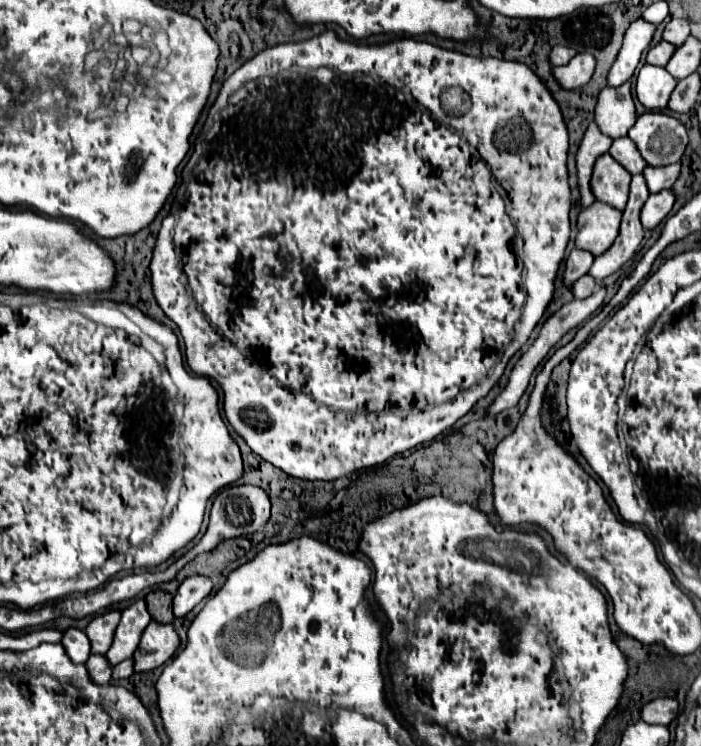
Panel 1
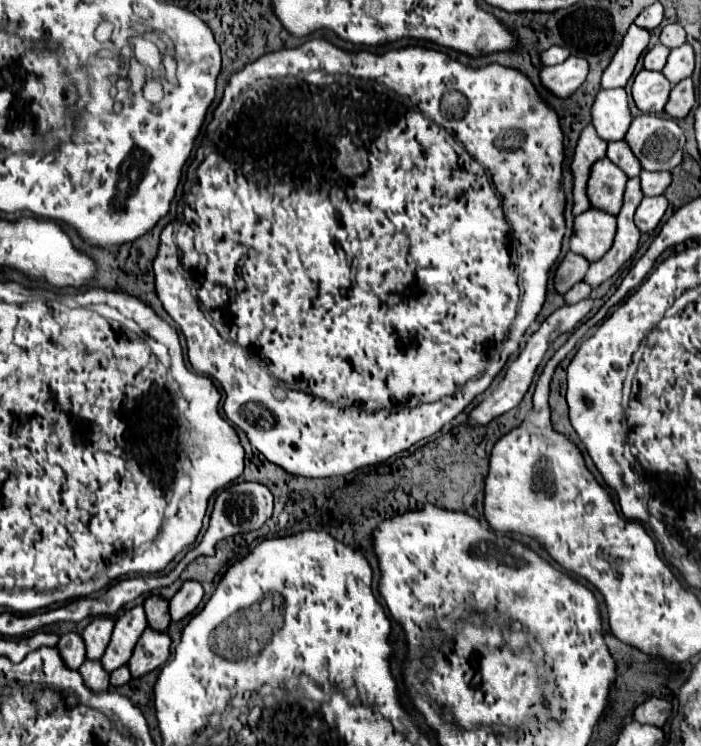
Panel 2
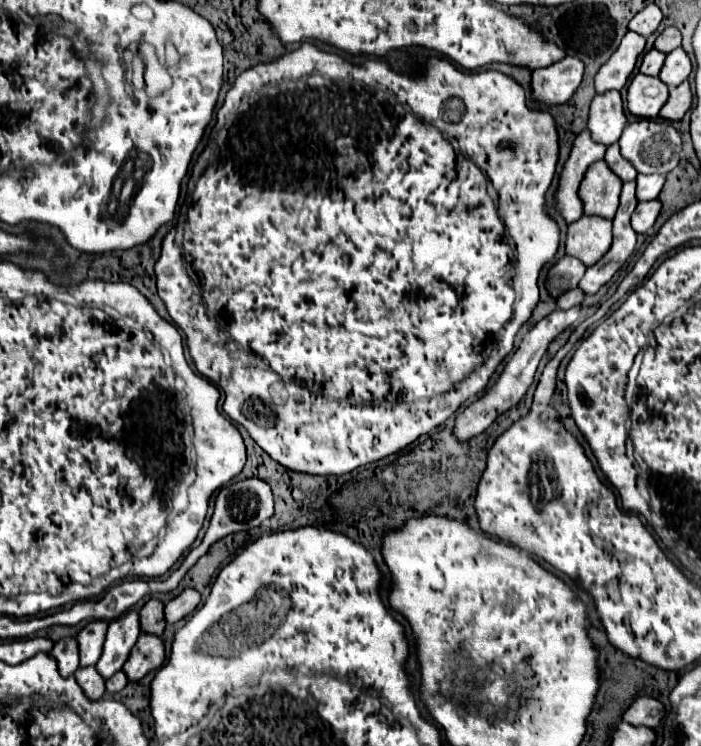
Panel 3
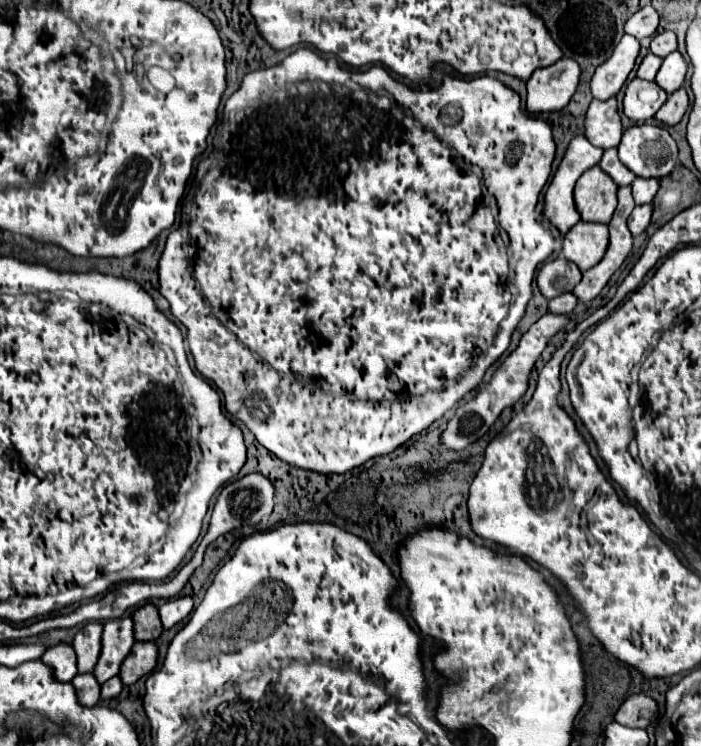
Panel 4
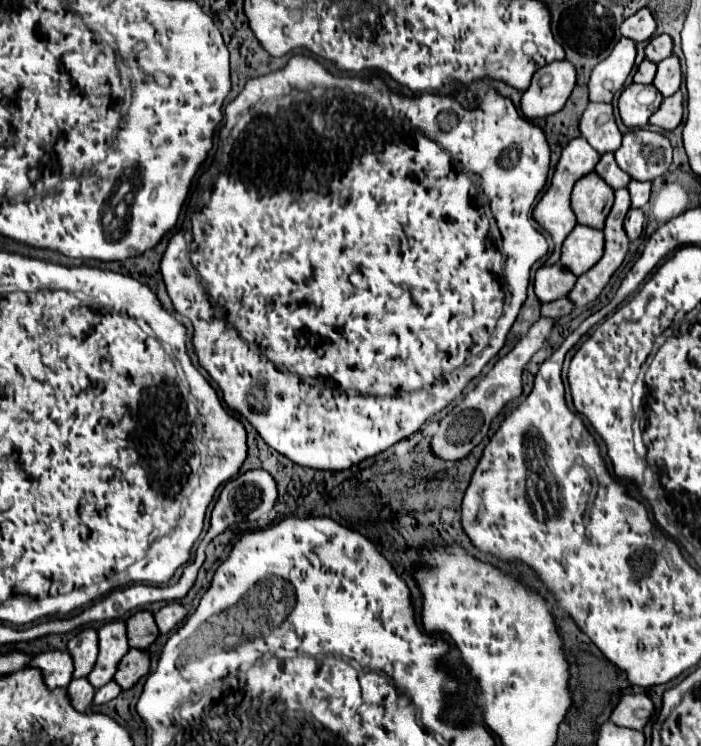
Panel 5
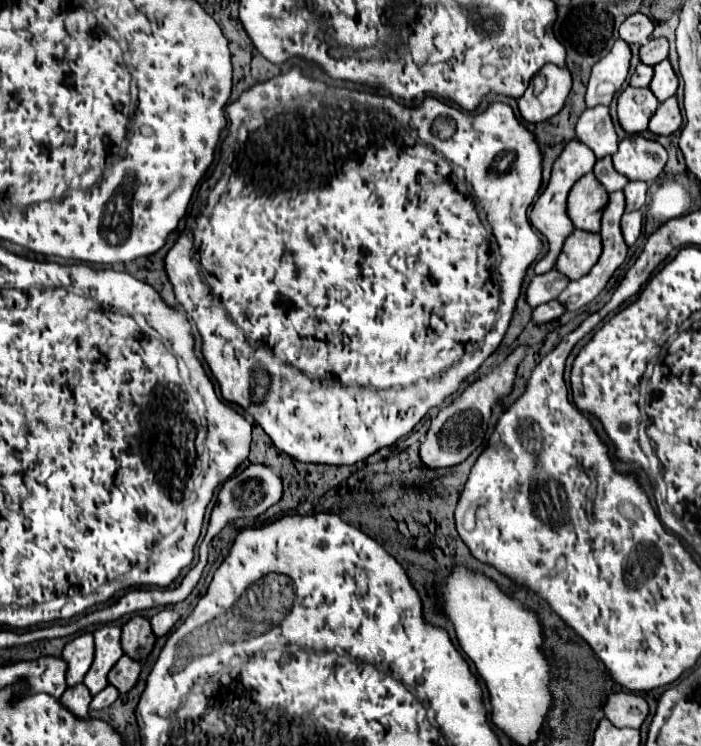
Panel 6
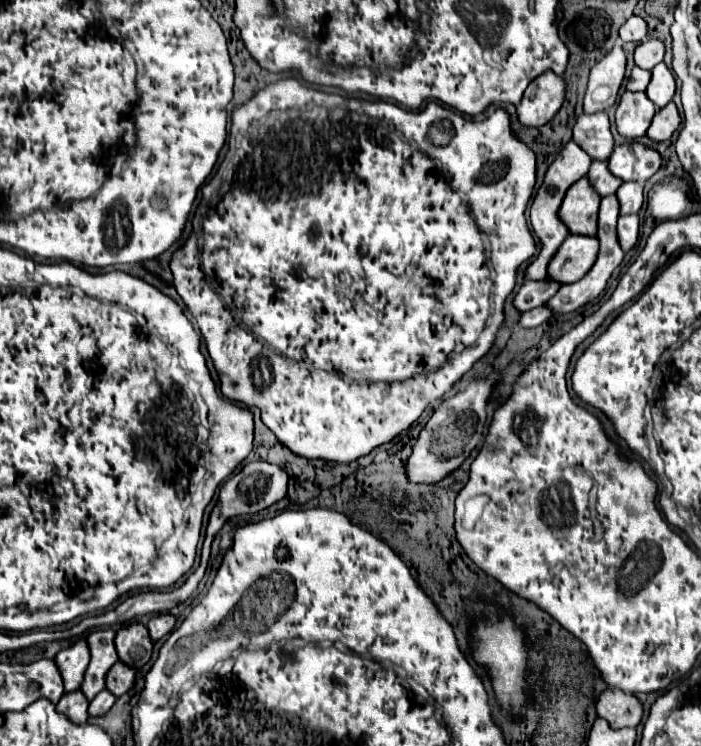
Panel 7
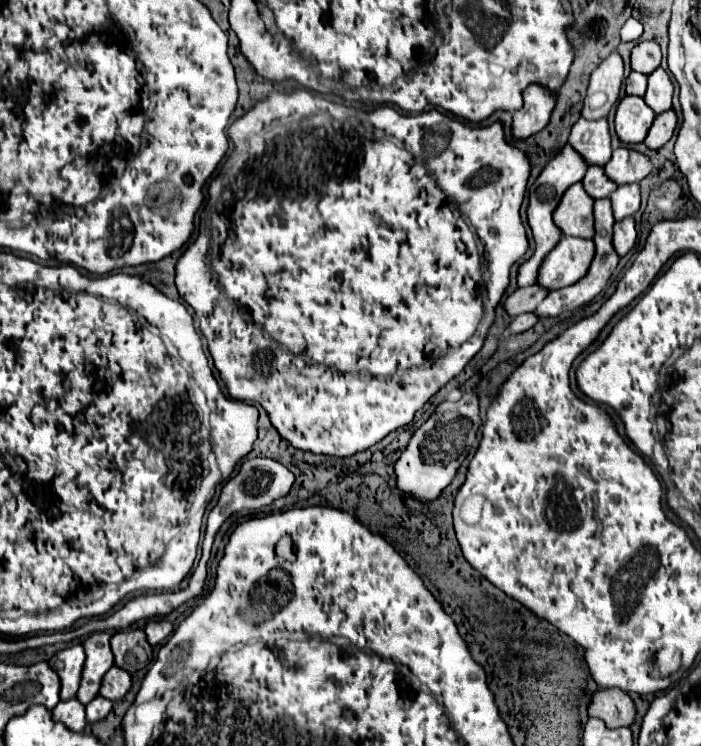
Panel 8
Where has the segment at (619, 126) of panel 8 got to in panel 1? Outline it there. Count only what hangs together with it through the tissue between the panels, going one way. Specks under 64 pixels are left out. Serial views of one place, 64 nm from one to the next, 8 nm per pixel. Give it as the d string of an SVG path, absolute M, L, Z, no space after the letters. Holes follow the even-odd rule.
M644 64L636 80L636 96L648 110L664 110L678 80L664 66Z

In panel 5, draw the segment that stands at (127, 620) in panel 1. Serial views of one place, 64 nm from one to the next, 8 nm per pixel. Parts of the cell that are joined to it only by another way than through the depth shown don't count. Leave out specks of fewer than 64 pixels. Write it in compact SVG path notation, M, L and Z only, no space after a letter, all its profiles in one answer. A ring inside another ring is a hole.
M114 620L114 622L102 624L102 628L98 630L98 640L100 640L98 644L100 654L94 670L88 674L88 680L96 684L96 688L100 688L102 684L114 678L122 656L130 650L128 636L126 636L126 622Z

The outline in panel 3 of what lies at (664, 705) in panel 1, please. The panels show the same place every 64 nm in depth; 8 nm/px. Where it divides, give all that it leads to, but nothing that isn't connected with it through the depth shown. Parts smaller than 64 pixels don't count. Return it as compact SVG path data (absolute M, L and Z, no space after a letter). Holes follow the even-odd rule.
M636 698L622 718L634 726L656 728L660 726L664 716L666 716L666 708L656 698Z

